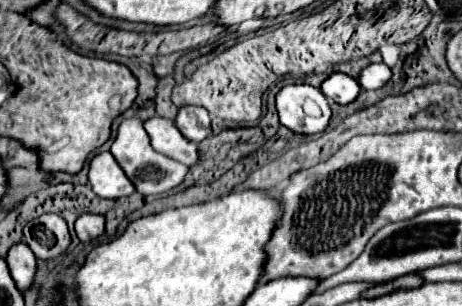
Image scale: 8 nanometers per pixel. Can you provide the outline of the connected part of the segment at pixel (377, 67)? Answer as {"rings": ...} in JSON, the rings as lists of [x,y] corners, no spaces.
{"rings":[[[374,63],[362,71],[358,81],[362,89],[380,89],[390,81],[390,77],[392,77],[392,69],[386,63]]]}

